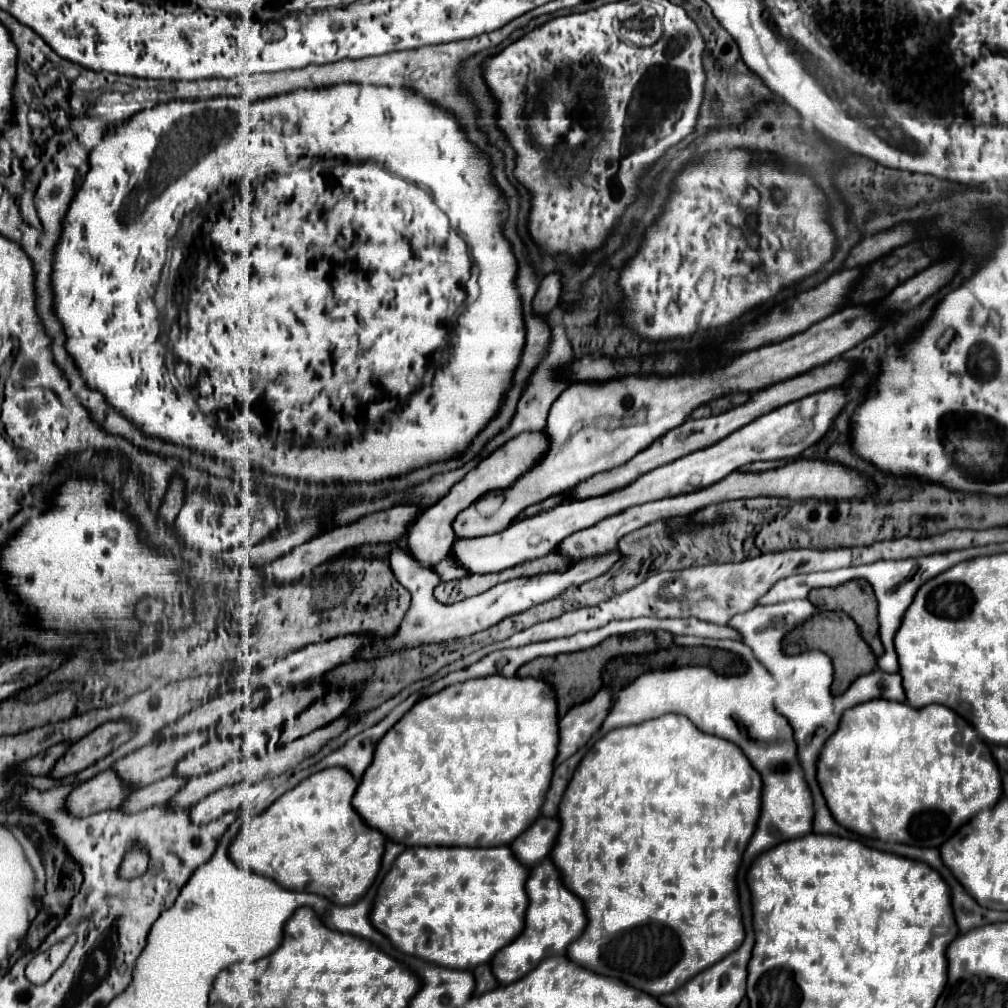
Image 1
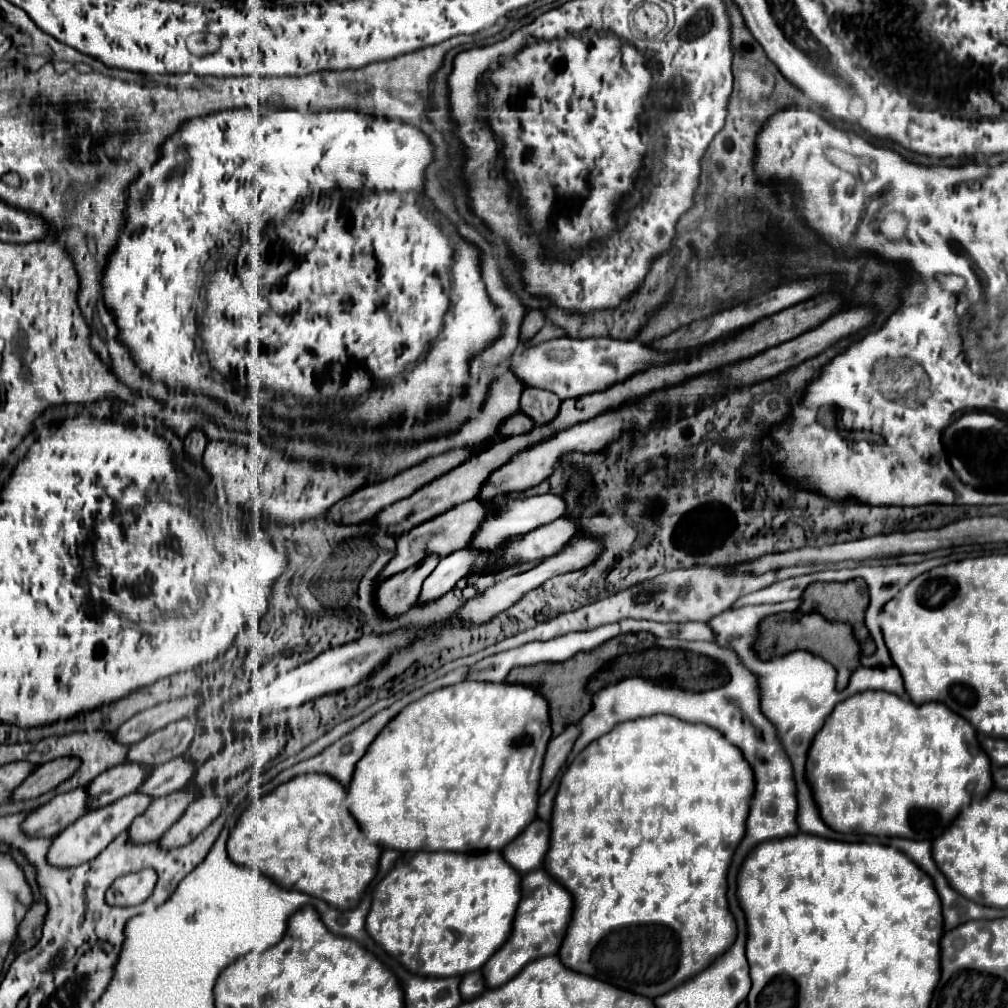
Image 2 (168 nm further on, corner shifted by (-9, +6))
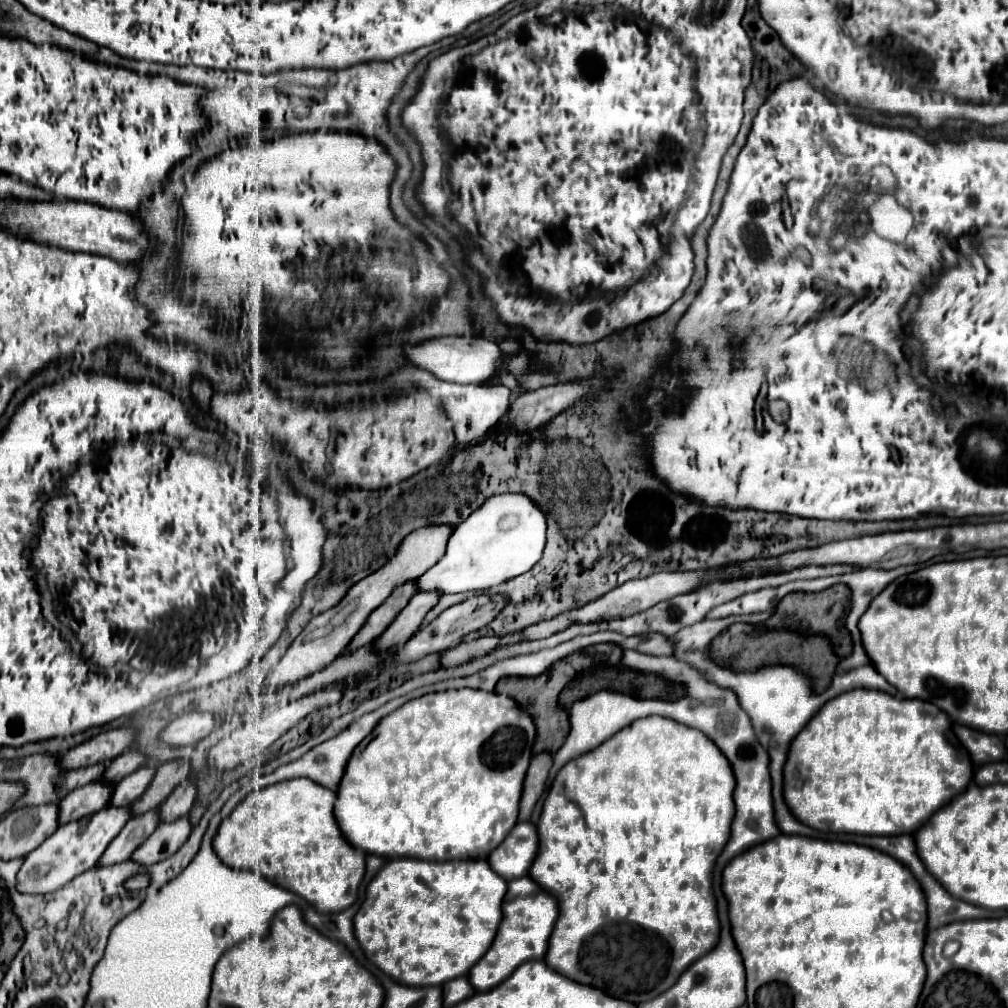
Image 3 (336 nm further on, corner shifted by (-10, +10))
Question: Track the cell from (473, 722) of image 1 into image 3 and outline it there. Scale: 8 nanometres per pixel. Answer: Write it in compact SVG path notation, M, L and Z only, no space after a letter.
M450 689L440 693L430 693L418 699L412 699L404 703L394 713L386 715L382 723L376 725L370 741L364 745L358 745L346 765L346 771L340 779L336 803L334 803L334 817L336 823L352 847L362 849L368 855L378 855L384 859L396 859L396 857L410 857L410 859L422 859L422 861L474 861L474 859L488 859L490 851L502 843L502 839L510 833L510 829L516 825L518 819L518 799L522 795L522 779L526 775L526 767L532 759L532 745L536 739L536 729L530 719L530 715L516 705L514 699L506 695L486 693L480 689Z

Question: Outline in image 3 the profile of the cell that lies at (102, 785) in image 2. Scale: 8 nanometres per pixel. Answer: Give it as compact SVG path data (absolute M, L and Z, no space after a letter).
M94 781L86 787L78 787L58 803L58 825L78 821L90 813L100 811L108 805L112 795L112 787L104 781Z

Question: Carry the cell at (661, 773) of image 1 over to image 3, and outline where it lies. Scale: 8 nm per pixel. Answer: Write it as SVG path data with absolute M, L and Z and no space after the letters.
M664 717L638 719L632 725L618 731L608 741L604 741L594 751L566 763L554 777L550 791L544 799L542 815L536 825L538 853L528 871L528 877L532 881L536 881L544 891L556 897L560 909L558 921L548 941L548 951L544 957L546 965L576 983L600 989L610 997L638 1005L642 1001L650 1001L662 995L662 991L670 989L678 981L678 977L682 975L682 971L686 971L686 967L690 967L690 963L706 955L706 951L712 951L714 943L718 941L718 919L716 919L716 903L710 889L710 871L718 853L724 849L730 837L730 821L734 813L734 799L732 799L734 785L736 779L732 775L732 767L728 765L720 749L706 735L702 735L698 729L684 727Z

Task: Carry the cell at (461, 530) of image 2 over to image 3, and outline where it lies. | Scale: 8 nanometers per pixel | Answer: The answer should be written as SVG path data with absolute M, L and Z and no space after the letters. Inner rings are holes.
M434 525L434 527L422 527L418 531L412 531L402 545L398 547L396 555L376 573L364 577L362 581L358 581L348 593L346 597L332 609L316 615L308 627L294 639L294 643L290 645L290 649L286 651L286 655L280 659L280 663L274 667L274 671L270 673L270 679L266 681L268 691L270 689L282 689L282 687L290 687L306 677L310 677L312 673L320 671L322 667L328 667L330 661L338 655L342 655L344 647L352 641L352 637L360 631L360 627L366 623L368 615L378 609L396 587L400 587L400 583L406 583L410 579L418 579L420 575L424 575L426 569L434 567L444 551L446 551L446 543L452 535L452 527L448 525ZM308 671L308 675L306 675Z

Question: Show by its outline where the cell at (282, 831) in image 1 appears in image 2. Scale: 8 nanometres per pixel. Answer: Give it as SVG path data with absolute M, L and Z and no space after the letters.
M299 775L297 779L279 785L269 795L257 799L241 815L227 841L229 857L237 865L259 869L285 889L295 889L319 897L335 909L345 911L357 907L357 903L361 901L359 897L365 893L367 885L375 877L383 849L359 829L357 821L345 807L345 797L347 789L341 787L337 779L329 779L329 775Z

